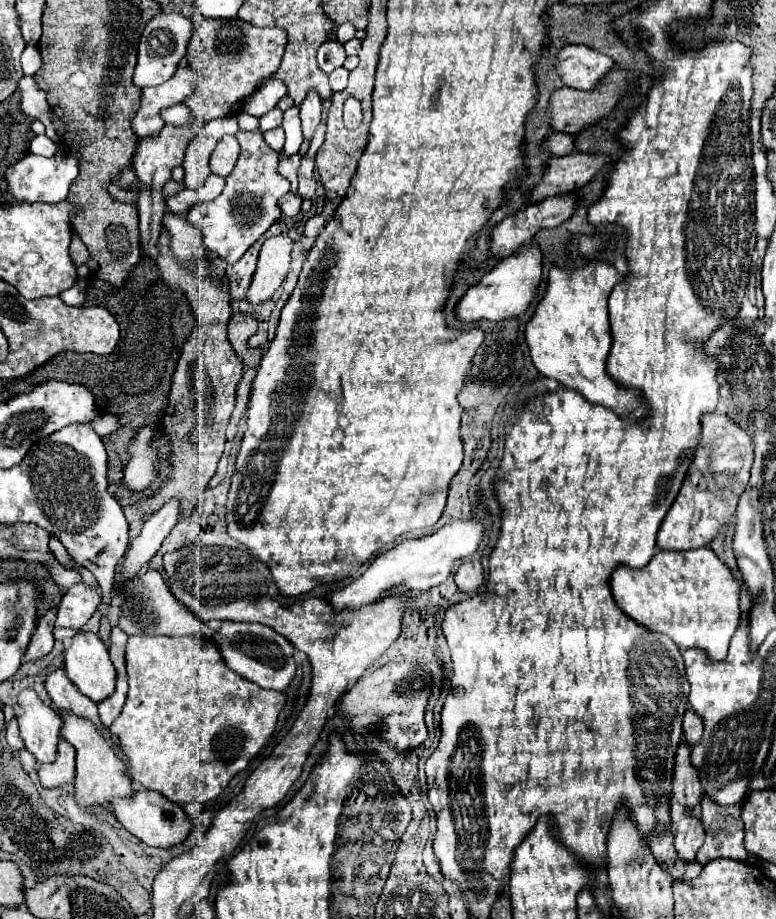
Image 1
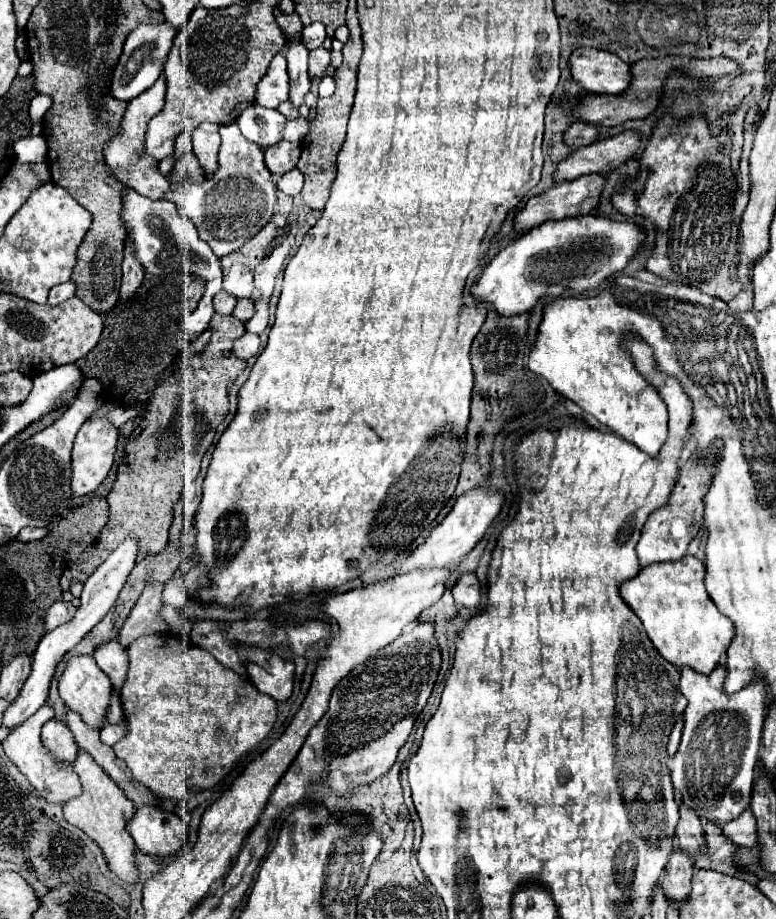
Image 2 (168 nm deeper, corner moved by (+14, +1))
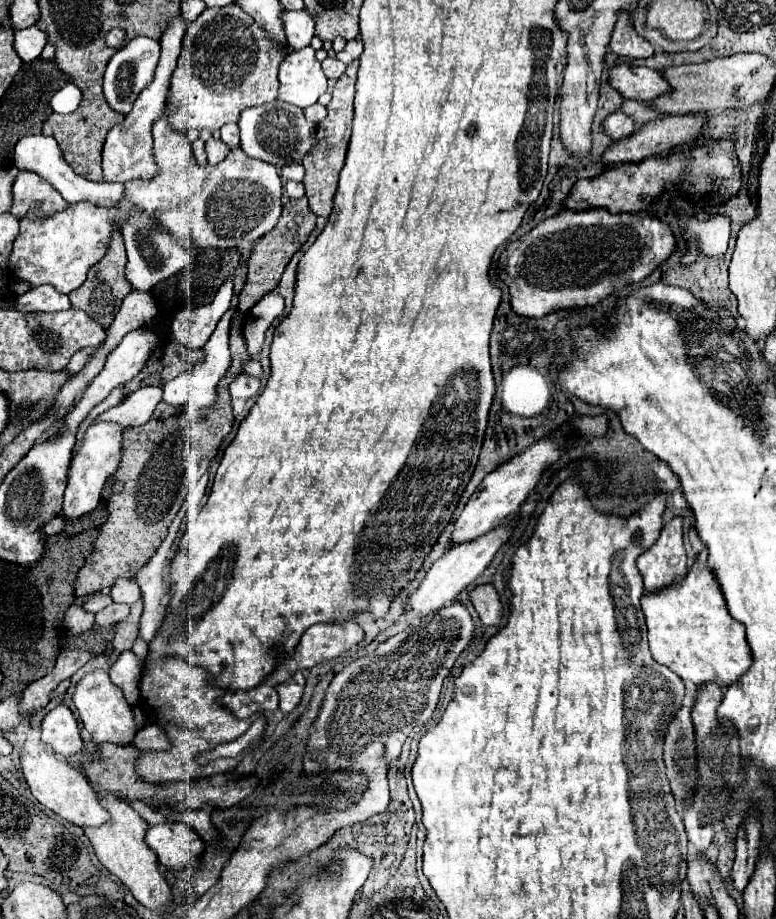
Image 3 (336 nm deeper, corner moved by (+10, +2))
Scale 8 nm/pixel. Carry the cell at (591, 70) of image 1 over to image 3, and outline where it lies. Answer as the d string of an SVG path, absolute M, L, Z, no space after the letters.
M616 62L612 68L608 68L606 82L610 88L620 92L622 98L630 100L650 100L670 90L656 70L630 66L626 62Z

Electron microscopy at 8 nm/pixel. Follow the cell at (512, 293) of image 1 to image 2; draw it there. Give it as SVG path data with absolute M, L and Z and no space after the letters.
M578 215L546 221L508 247L504 247L482 271L472 293L494 305L500 315L528 313L540 297L560 297L566 291L584 293L600 287L610 275L622 271L642 249L646 233L630 221L614 221L604 215Z

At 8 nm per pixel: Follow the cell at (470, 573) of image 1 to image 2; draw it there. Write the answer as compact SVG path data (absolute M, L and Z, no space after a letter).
M466 573L460 577L460 581L452 589L454 601L458 607L476 609L480 605L480 583L474 573Z

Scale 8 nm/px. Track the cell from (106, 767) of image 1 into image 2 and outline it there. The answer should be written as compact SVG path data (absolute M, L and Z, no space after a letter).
M80 751L78 759L74 761L74 771L78 773L84 791L80 797L64 803L62 809L64 809L66 821L70 825L76 825L78 829L82 829L102 849L106 863L114 875L118 875L126 883L136 883L138 881L138 867L136 867L136 859L134 859L136 845L134 845L134 839L130 837L130 833L126 831L130 817L134 817L134 813L136 813L134 803L130 799L126 799L122 789L102 771L102 767L90 755L86 755L86 751Z

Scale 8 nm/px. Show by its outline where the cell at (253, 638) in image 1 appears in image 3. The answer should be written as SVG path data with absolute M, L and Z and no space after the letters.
M296 672L288 682L276 686L276 692L280 696L280 710L284 714L288 714L300 702L300 696L304 692L304 684L306 684L306 680L304 680L302 672Z

